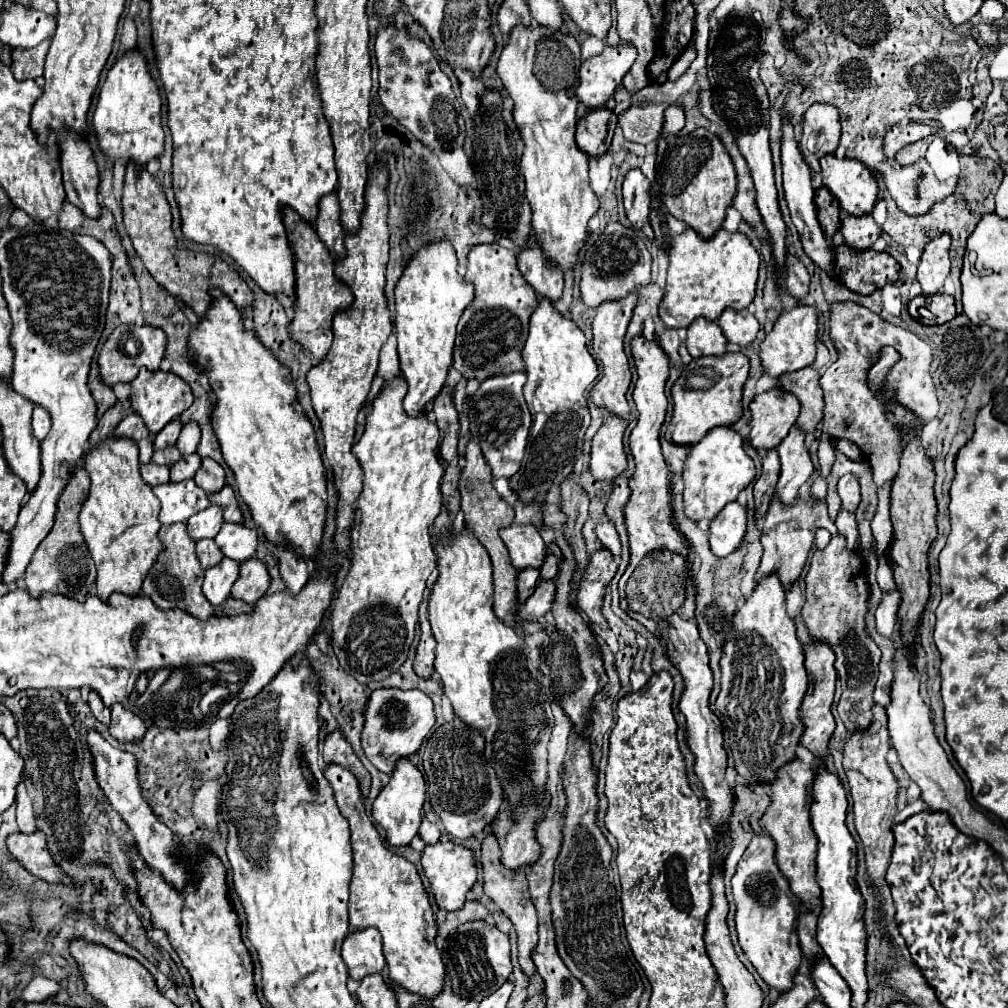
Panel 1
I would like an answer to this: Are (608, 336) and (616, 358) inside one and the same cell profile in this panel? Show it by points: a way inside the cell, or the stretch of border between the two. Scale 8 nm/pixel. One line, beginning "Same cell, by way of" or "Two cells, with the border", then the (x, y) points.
Same cell, by way of (615, 347)

